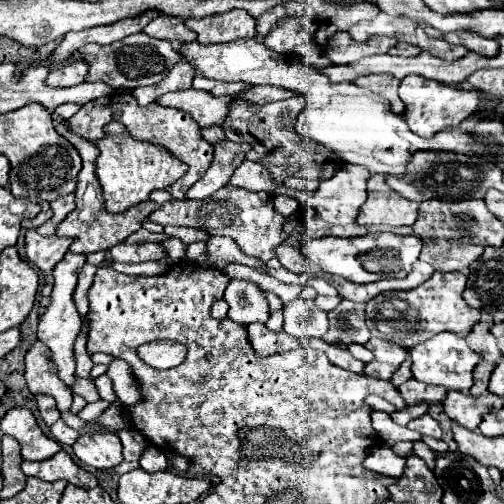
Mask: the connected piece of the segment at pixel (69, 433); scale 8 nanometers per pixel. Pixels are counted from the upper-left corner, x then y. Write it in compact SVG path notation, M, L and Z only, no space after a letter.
M58 420L56 424L52 424L50 430L52 430L54 438L56 438L60 444L64 444L64 446L72 446L72 444L76 442L76 438L80 436L80 434L78 434L74 428L70 428L64 420Z

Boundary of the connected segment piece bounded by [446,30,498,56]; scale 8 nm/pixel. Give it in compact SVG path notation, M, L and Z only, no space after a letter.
M456 30L452 34L448 34L446 38L452 44L462 44L472 52L478 52L482 56L494 56L498 50L498 42L496 40L488 40L486 36L476 36L476 32L464 32L464 30Z

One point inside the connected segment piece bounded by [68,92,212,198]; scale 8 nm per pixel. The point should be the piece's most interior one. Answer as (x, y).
(168, 127)

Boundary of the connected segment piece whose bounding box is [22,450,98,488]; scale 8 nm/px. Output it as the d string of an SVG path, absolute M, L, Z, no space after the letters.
M60 450L56 456L44 460L44 462L22 462L22 472L26 476L34 476L46 482L56 482L56 480L66 480L74 486L80 488L96 488L98 480L80 468L64 450Z

